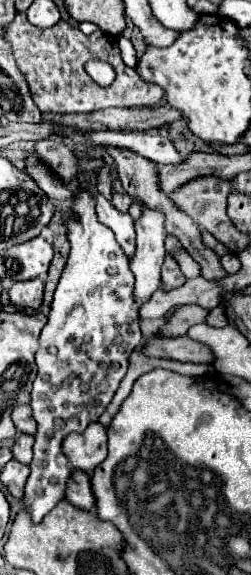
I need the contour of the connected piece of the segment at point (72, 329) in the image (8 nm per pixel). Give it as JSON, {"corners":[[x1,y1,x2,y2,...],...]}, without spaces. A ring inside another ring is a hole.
{"corners":[[87,190,75,196,73,210,79,214,79,220,67,222,67,238,71,242,71,254,61,274,61,280,55,288,49,320,45,328,41,330,39,350,35,354,39,372,33,382,31,408,33,408,33,416,39,428,35,434,33,460,29,464,31,474,27,478,25,496,23,496,23,508,31,514,31,520,35,524,39,524,61,500,65,500,67,480,73,472,73,468,69,466,63,454,65,436,73,432,79,434,91,422,99,420,99,416,105,412,107,404,113,400,121,380,127,374,131,352,143,340,141,330,139,330,139,312,137,308,133,308,135,280,133,280,133,272,129,270,129,258,117,244,115,234,97,220,95,210,93,210,93,200,89,198]]}

